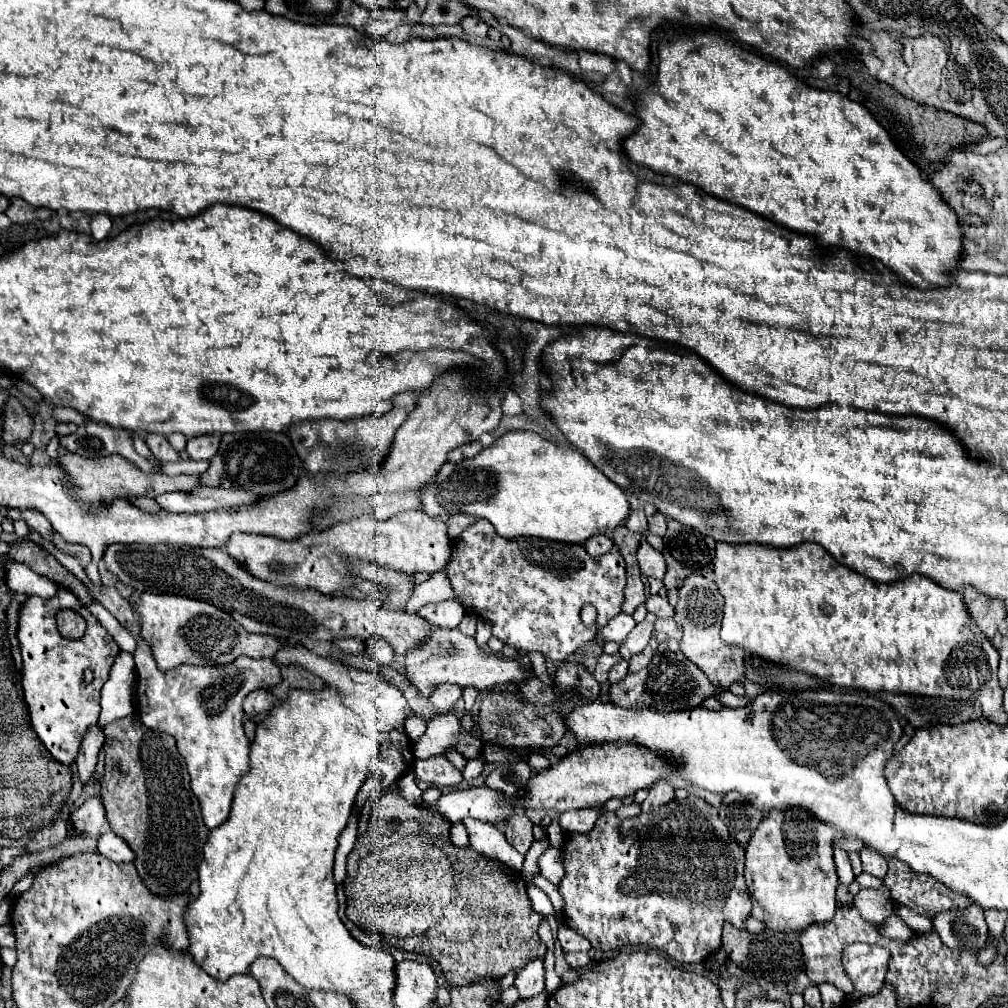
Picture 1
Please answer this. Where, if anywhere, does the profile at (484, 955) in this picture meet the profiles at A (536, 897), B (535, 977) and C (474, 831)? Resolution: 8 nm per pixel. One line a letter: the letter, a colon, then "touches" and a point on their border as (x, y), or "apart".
A: touches (531, 905)
B: touches (529, 961)
C: touches (494, 858)

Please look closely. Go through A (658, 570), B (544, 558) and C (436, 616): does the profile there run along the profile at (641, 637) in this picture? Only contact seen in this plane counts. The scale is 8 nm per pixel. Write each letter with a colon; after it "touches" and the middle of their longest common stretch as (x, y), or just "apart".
A: apart
B: apart
C: apart

